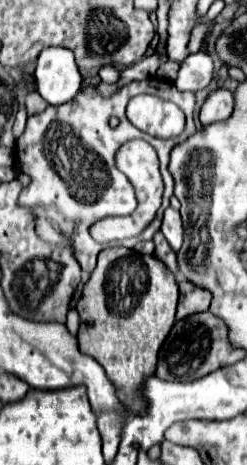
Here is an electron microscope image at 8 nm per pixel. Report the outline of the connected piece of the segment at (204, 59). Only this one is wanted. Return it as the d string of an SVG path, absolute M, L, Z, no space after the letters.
M197 52L197 54L189 54L187 62L181 64L175 86L179 90L189 90L189 92L197 92L201 88L205 88L213 78L213 60L207 52Z

